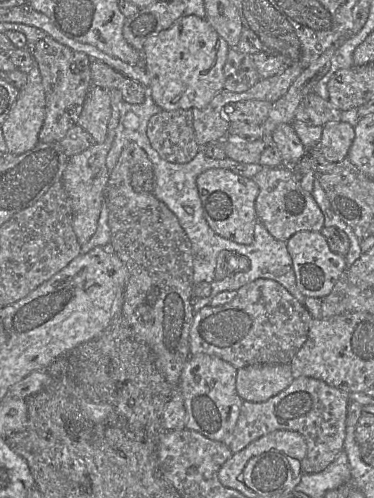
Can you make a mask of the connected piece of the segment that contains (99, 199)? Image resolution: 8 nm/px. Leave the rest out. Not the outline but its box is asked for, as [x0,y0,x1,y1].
[61,89,123,245]

